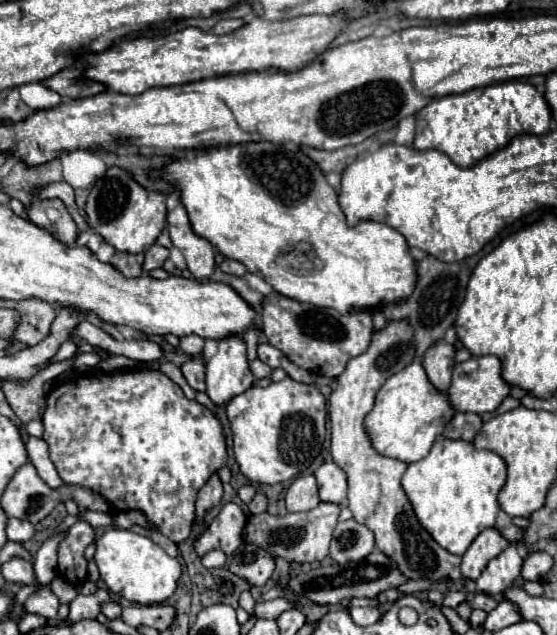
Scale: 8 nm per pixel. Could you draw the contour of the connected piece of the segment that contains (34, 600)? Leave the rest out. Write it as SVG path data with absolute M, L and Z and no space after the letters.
M41 585L27 601L25 601L27 613L41 615L45 619L57 619L57 609L59 609L59 599L57 595L47 587Z

